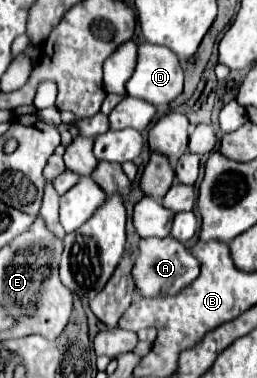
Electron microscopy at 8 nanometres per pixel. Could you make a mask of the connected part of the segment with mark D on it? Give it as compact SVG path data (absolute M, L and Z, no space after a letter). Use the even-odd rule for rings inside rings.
M141 44L133 76L127 80L129 96L143 98L155 106L169 104L183 92L183 70L179 58L167 46Z

